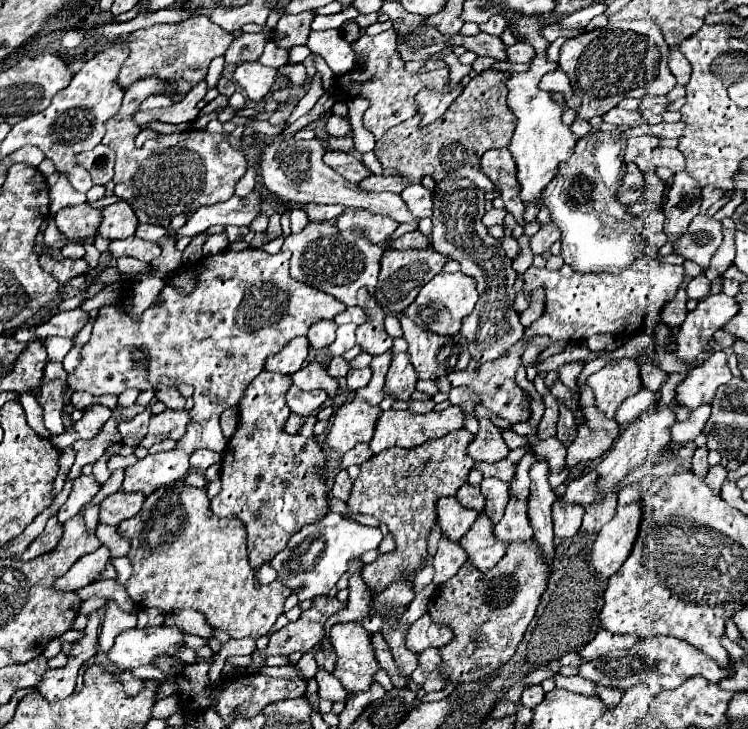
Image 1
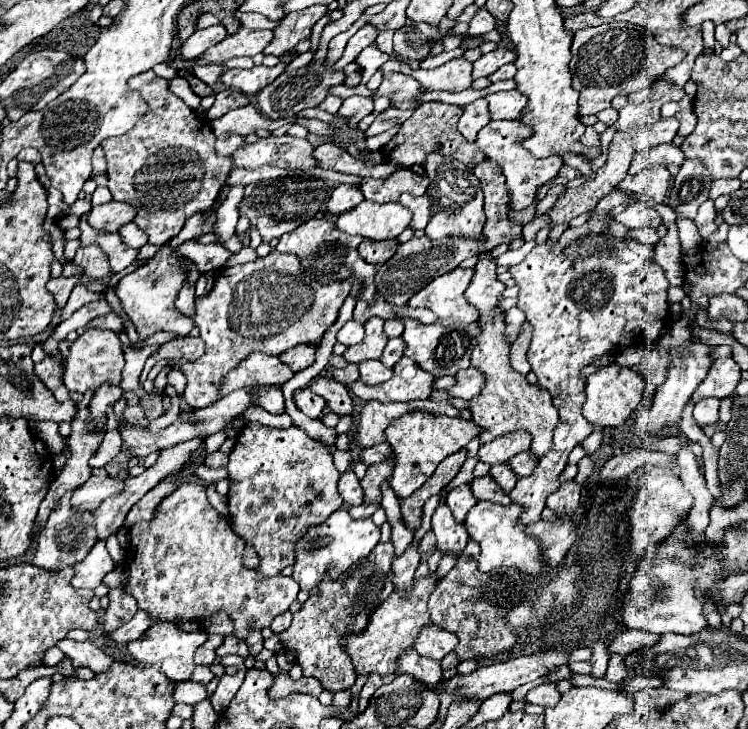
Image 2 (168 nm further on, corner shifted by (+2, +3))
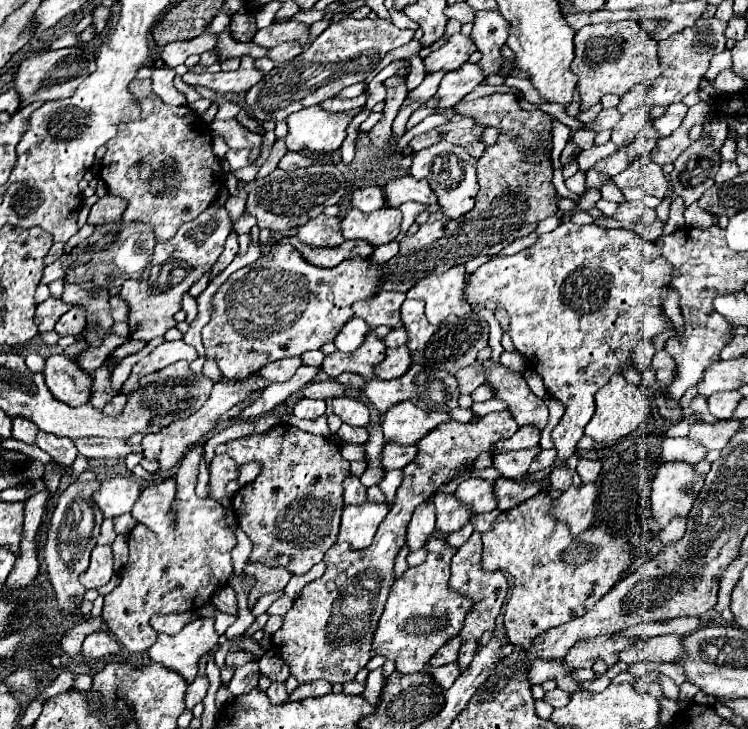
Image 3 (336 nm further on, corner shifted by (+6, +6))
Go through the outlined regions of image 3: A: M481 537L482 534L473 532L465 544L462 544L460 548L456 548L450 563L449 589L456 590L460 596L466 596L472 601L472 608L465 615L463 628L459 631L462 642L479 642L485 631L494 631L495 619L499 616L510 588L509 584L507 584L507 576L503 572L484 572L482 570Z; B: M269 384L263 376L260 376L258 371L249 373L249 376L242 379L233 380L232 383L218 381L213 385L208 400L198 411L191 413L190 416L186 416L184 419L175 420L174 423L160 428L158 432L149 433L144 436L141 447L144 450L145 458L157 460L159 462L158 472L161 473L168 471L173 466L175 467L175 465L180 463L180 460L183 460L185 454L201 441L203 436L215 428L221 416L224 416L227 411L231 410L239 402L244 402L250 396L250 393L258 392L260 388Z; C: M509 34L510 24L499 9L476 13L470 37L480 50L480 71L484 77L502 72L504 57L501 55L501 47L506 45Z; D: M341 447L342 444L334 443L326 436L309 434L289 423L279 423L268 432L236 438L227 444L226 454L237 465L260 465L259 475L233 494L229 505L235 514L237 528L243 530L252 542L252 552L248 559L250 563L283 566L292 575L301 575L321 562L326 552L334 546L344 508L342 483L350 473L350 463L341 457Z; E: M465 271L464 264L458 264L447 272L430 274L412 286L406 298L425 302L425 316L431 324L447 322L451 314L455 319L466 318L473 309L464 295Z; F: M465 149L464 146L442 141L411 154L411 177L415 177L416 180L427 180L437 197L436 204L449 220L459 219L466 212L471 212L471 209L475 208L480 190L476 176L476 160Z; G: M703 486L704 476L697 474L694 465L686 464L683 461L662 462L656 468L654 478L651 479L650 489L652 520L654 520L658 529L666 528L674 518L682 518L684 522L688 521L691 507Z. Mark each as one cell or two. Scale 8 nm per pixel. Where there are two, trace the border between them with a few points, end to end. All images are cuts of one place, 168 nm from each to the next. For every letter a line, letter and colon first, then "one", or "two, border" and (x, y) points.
A: one
B: one
C: one
D: one
E: one
F: one
G: one

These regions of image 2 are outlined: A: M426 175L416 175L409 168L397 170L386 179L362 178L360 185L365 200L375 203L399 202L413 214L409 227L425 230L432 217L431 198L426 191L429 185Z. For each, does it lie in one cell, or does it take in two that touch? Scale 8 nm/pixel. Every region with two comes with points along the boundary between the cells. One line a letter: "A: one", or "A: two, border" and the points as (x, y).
A: two, border (425, 194), (415, 196), (405, 193), (398, 201)

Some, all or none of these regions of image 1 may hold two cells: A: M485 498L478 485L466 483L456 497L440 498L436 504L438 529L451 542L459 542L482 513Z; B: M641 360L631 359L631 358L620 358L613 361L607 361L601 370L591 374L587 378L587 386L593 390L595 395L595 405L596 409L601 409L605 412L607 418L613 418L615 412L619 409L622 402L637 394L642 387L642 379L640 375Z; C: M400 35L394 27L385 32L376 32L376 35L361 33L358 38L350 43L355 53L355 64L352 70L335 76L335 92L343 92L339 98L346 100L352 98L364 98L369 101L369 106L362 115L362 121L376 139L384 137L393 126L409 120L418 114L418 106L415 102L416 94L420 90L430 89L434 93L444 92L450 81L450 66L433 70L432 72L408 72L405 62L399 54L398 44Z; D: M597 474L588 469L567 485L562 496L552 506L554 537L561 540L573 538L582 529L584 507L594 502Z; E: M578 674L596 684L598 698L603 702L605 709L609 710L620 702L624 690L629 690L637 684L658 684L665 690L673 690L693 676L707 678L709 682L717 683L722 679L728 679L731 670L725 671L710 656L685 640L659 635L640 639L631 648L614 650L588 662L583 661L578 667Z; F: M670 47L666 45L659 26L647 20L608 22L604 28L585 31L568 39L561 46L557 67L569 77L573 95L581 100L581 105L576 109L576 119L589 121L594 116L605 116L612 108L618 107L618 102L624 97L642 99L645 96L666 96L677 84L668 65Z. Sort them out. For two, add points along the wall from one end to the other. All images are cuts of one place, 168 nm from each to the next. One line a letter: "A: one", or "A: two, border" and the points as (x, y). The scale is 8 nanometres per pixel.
A: two, border (456, 496), (456, 499), (462, 505), (480, 512)
B: one
C: one
D: two, border (558, 501), (563, 504), (577, 504), (583, 507)
E: two, border (596, 685), (613, 687), (623, 691)
F: one

